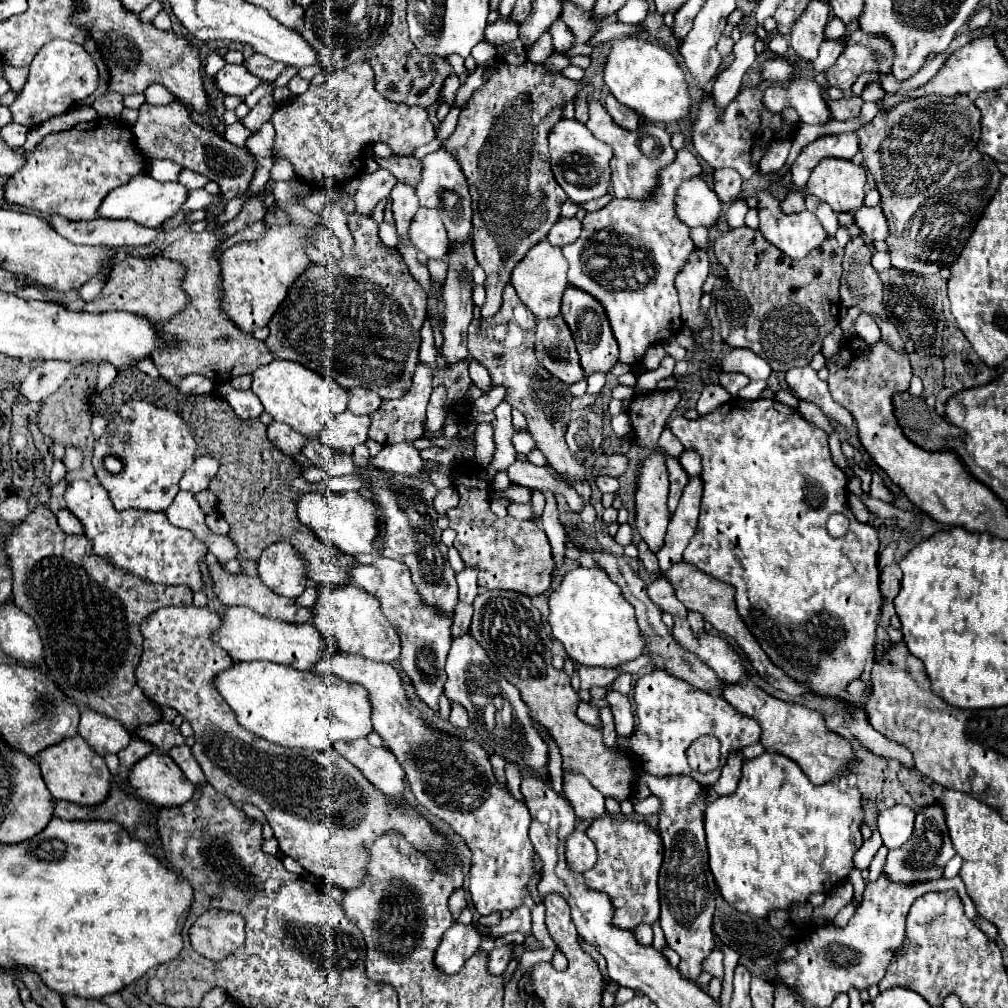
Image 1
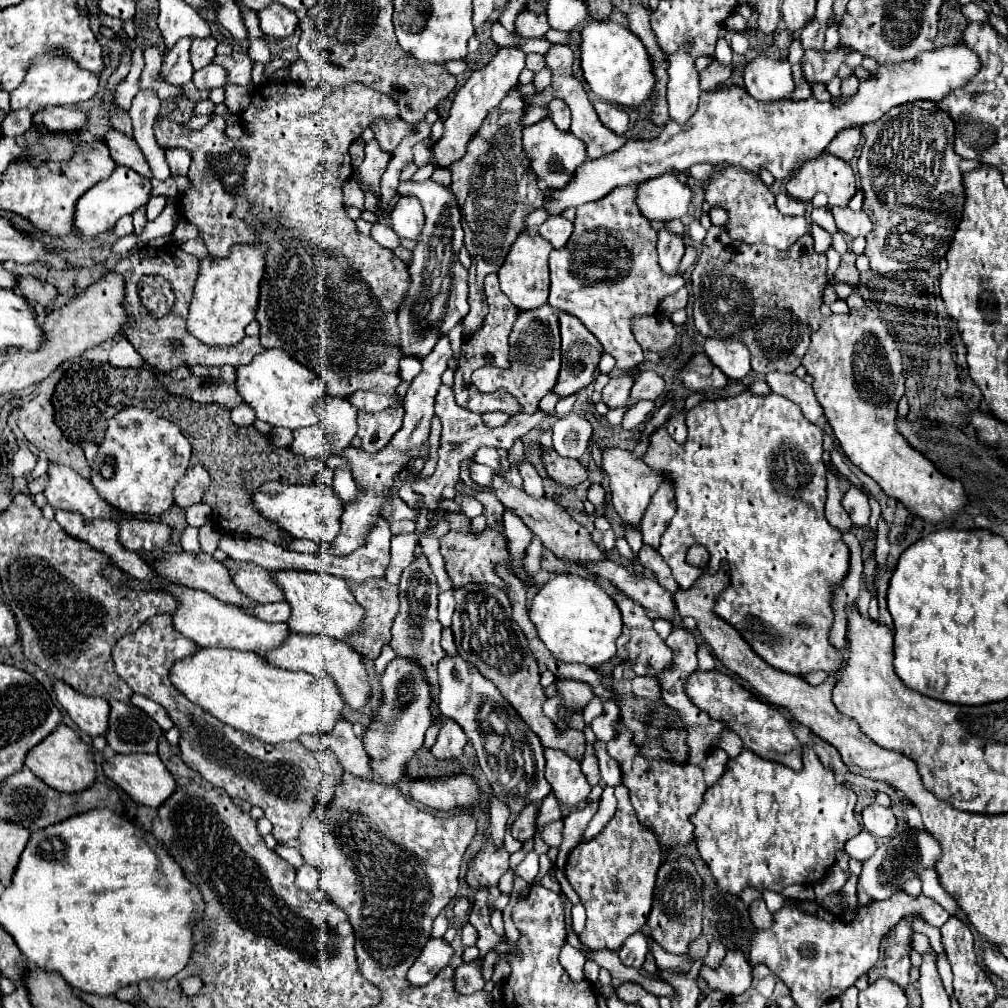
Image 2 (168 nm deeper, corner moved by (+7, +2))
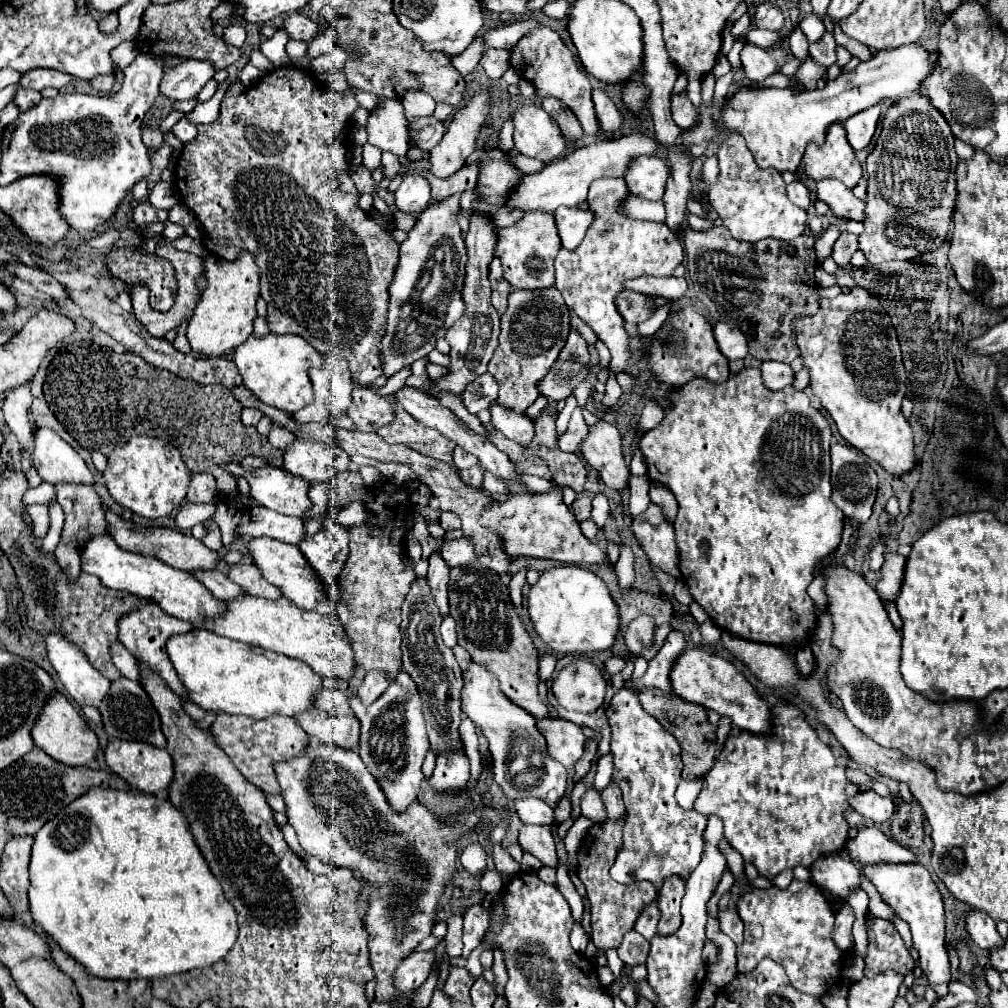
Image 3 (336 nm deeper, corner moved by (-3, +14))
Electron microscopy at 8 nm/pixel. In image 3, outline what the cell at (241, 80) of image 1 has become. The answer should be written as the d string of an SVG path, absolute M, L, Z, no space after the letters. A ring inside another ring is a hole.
M191 60L175 70L165 70L161 94L173 100L195 98L197 92L215 76L215 66L207 60Z

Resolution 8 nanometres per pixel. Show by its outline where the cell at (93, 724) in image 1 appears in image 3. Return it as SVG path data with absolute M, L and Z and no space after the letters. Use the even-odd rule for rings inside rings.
M61 634L47 636L47 656L59 674L65 690L75 698L79 706L99 706L99 702L109 694L111 682L99 674L77 650L77 646L67 644Z

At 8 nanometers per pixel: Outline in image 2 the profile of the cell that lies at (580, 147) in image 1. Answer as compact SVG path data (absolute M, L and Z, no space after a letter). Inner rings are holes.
M543 118L541 122L523 128L523 150L537 178L541 178L549 188L557 188L557 190L569 184L569 180L575 174L575 168L587 158L585 144L579 142L571 132L557 130L553 122L549 122L549 118Z

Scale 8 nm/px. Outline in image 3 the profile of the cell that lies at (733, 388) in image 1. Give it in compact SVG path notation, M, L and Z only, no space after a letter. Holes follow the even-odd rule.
M691 306L677 308L675 316L663 324L663 328L649 342L649 366L655 376L663 382L675 382L673 386L685 386L695 378L707 378L711 382L727 382L729 380L729 360L723 358L717 348L713 326L709 320L695 312Z

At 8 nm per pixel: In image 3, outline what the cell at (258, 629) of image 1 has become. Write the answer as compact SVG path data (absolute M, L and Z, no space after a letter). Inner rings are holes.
M95 536L83 546L83 566L87 574L97 576L107 588L113 590L125 590L131 594L139 594L143 598L155 600L167 614L187 620L193 624L193 628L203 630L207 620L219 618L227 612L227 604L211 594L211 590L201 584L193 574L171 568L151 556L141 556L127 552L115 544L111 536Z

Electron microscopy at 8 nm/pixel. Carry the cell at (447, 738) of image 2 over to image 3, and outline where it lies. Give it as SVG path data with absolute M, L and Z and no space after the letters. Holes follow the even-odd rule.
M465 746L451 752L443 752L437 758L437 766L431 776L431 786L439 792L457 792L461 790L471 778L469 758L465 754Z

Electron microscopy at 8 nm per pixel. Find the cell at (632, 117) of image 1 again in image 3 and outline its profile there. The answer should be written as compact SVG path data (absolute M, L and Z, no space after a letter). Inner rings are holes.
M593 90L593 102L603 132L615 132L623 128L623 118L625 118L623 110L603 90Z

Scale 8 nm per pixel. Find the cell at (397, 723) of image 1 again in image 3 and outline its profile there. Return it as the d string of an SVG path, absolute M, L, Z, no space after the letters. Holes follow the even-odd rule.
M239 598L227 600L225 616L217 620L207 620L207 630L227 636L231 640L241 640L251 646L261 646L265 650L285 654L291 658L299 658L307 662L317 674L349 680L355 674L355 652L351 648L349 636L333 616L323 616L319 612L299 610L295 604L285 598L265 600L265 598Z

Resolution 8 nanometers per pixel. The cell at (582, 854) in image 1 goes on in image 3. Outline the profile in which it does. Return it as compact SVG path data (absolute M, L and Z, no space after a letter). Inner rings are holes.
M521 798L515 800L515 810L523 824L539 824L539 826L551 826L555 822L553 808L547 806L543 800L535 798Z

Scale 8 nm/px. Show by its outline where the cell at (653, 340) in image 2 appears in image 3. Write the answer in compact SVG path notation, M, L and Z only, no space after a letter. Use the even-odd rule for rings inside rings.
M623 290L615 302L617 302L621 316L629 324L641 324L655 314L655 310L649 308L649 304L653 304L653 302L647 300L645 294L639 294L633 290Z

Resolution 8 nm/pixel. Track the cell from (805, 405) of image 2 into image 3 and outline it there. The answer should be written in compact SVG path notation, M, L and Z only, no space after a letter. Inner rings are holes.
M773 360L761 364L761 374L763 374L763 382L771 390L781 390L781 388L793 384L793 380L795 380L795 372L789 364L773 362Z

